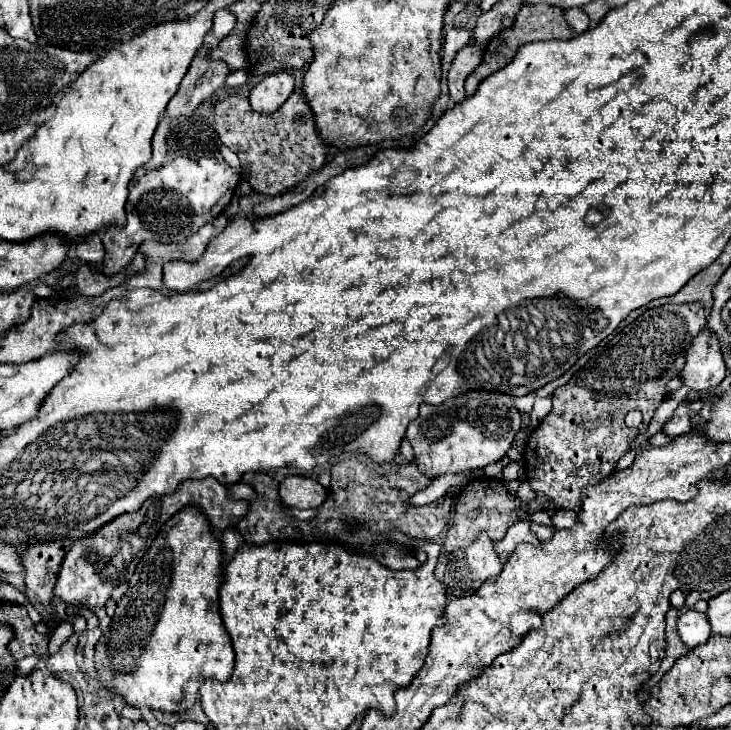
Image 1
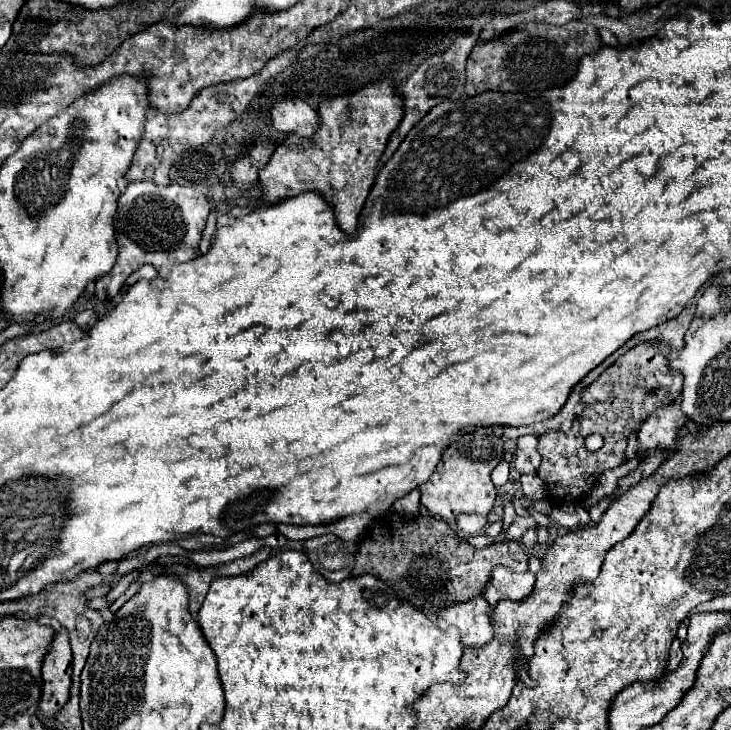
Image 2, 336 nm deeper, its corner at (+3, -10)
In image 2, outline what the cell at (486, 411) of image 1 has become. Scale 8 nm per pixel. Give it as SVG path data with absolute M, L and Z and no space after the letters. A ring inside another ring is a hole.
M481 427L463 435L463 441L449 445L443 453L443 463L435 467L435 473L427 483L419 487L421 505L435 517L453 523L457 515L479 513L487 515L495 503L497 487L491 483L491 471L503 459L501 427Z

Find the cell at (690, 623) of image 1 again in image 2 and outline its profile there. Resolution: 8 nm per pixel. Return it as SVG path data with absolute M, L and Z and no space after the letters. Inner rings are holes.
M673 639L671 649L669 649L669 657L667 657L667 667L669 667L669 671L675 669L675 667L679 665L679 661L681 661L681 643L679 643L679 639Z

